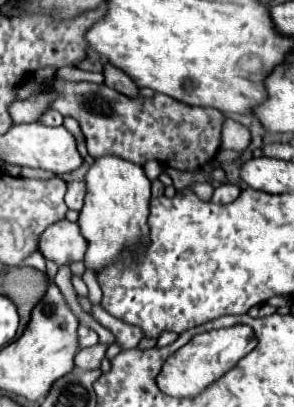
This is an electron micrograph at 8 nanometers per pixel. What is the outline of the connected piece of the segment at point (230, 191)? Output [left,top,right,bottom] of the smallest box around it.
[213,183,241,205]

